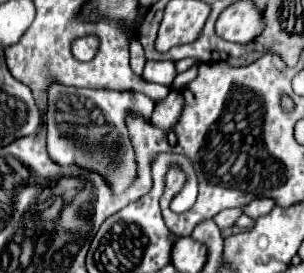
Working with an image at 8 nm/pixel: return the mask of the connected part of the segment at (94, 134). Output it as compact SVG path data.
M50 86L46 112L48 156L58 166L78 166L106 178L114 194L122 194L136 180L136 154L128 136L126 118L136 112L150 122L154 102L144 94L104 92L70 86Z

